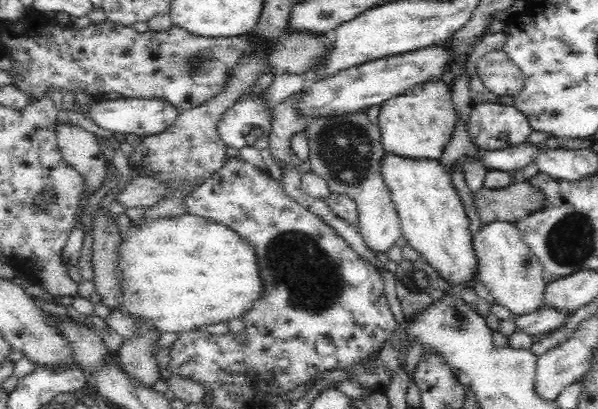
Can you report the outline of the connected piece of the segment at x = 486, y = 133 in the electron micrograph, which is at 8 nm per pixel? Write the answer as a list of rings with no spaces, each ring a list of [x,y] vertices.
[[[504,102],[474,104],[469,116],[473,140],[486,152],[525,144],[533,132],[526,115],[515,106]]]

